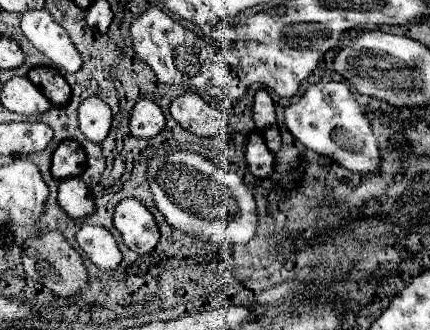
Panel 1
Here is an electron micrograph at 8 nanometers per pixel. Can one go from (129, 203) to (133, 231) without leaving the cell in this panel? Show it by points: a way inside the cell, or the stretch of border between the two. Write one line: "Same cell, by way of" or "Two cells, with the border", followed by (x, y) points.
Same cell, by way of (139, 218)

